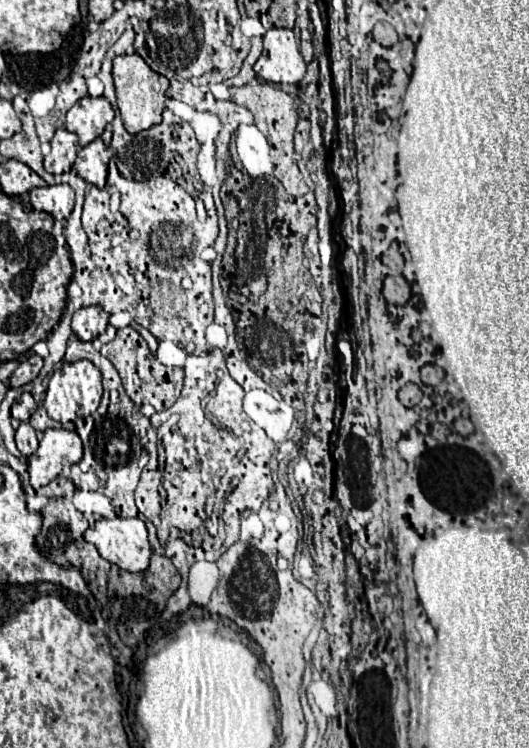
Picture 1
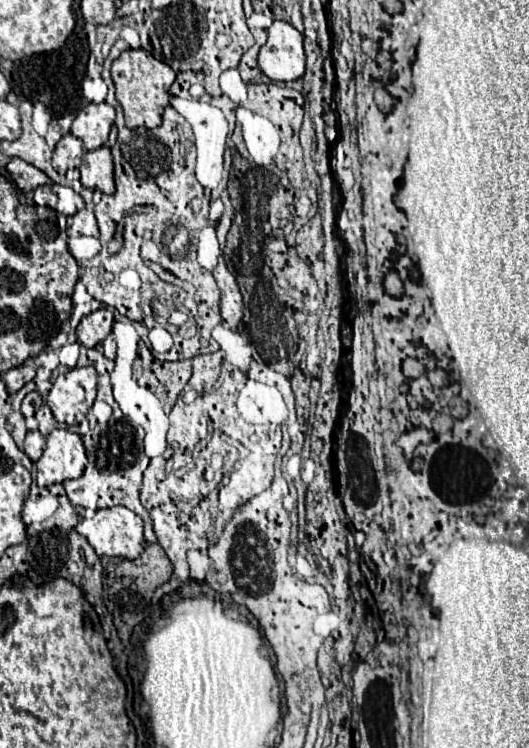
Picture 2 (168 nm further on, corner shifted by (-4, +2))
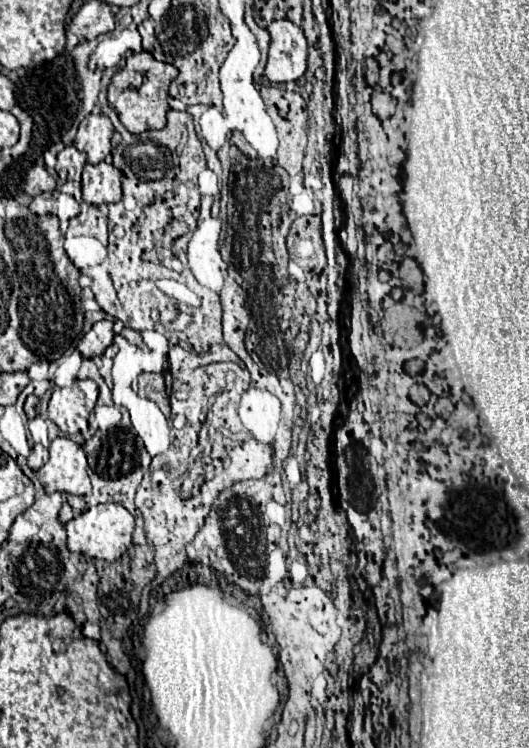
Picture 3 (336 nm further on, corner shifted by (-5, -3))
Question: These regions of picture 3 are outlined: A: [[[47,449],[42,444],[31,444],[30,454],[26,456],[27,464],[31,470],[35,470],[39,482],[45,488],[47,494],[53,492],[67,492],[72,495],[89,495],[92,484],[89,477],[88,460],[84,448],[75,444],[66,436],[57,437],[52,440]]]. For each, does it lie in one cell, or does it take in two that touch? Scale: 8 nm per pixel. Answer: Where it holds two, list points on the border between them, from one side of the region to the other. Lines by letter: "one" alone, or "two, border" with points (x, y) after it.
A: two, border (48, 449), (47, 457), (36, 471)

